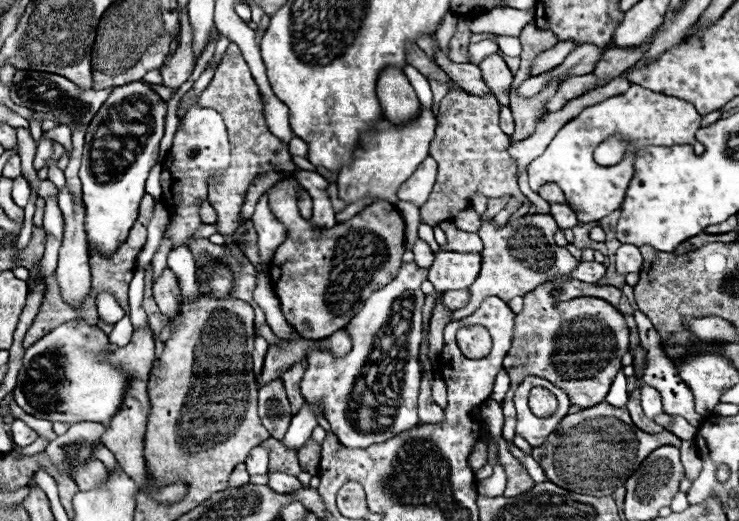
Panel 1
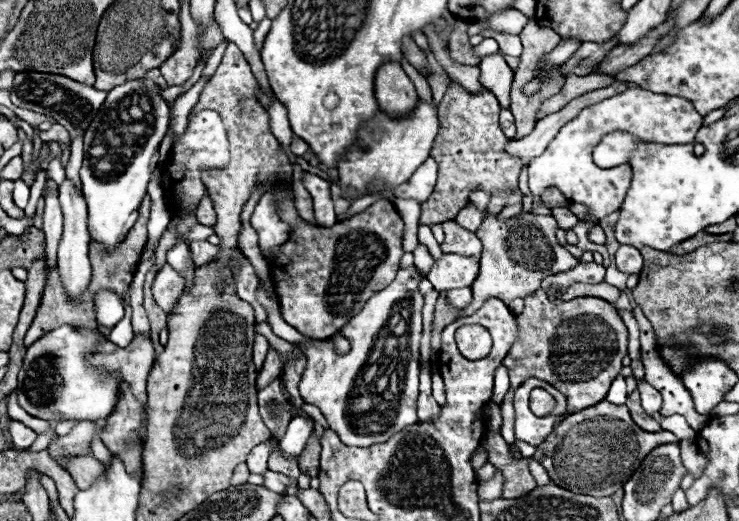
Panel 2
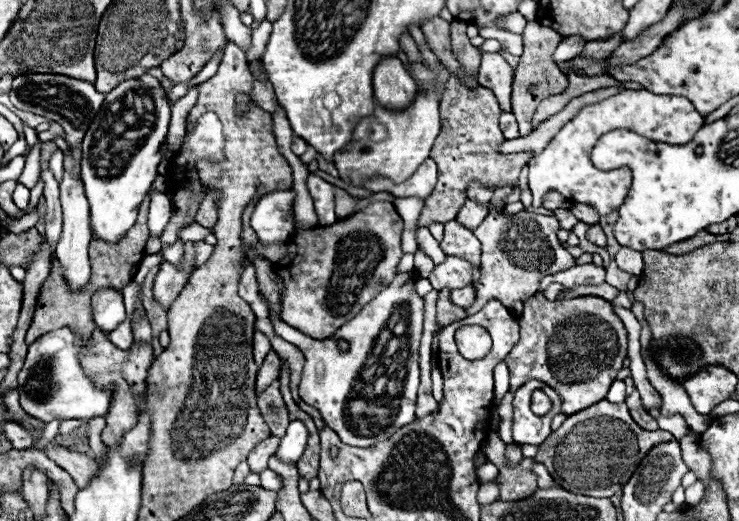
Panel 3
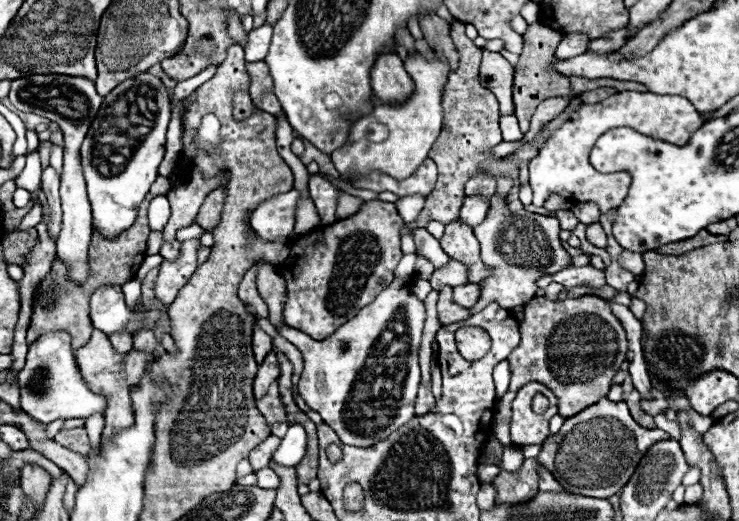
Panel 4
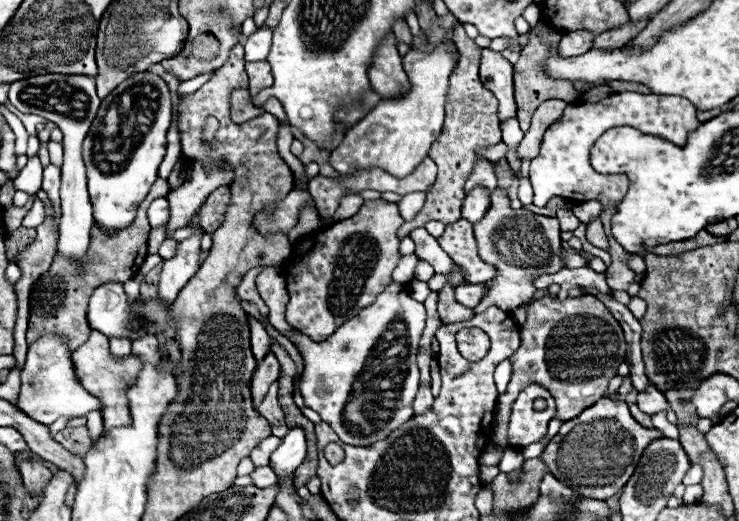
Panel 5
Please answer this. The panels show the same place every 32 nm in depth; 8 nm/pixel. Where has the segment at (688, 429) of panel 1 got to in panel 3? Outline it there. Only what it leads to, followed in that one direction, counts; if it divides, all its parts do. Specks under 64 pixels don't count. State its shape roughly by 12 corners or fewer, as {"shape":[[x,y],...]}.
{"shape":[[660,414],[656,418],[662,430],[676,440],[688,432],[680,414],[672,418]]}

